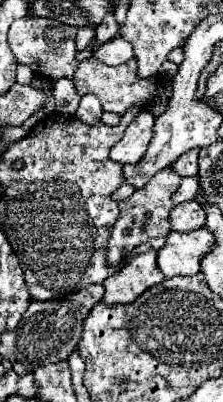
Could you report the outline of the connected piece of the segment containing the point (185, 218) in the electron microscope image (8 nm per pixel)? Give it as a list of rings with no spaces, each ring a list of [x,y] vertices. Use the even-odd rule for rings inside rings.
[[[191,200],[191,202],[183,202],[179,206],[173,208],[171,212],[171,230],[175,232],[191,232],[205,226],[205,212],[201,210],[201,206]]]

